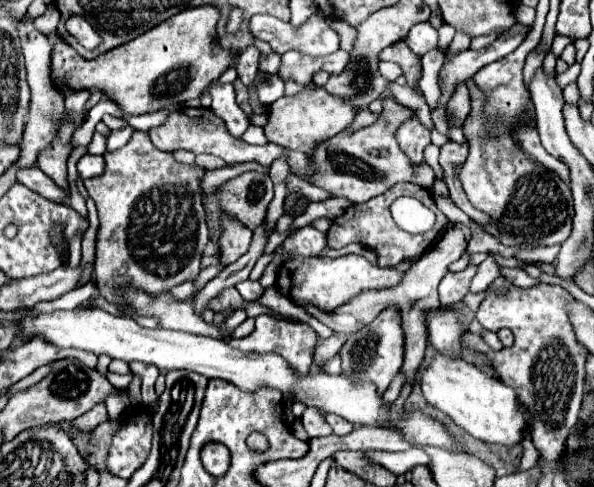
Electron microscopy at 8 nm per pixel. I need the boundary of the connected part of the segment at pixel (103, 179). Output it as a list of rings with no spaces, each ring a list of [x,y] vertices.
[[[133,132],[131,140],[119,148],[119,150],[113,150],[113,152],[105,152],[103,154],[105,158],[105,172],[101,176],[95,176],[95,178],[87,178],[85,180],[85,188],[89,192],[89,196],[93,198],[97,210],[99,210],[99,230],[97,230],[97,260],[95,260],[95,278],[97,278],[97,286],[99,286],[99,292],[109,300],[109,302],[115,302],[121,310],[125,312],[131,312],[133,316],[137,316],[131,308],[127,308],[127,304],[123,304],[123,298],[119,296],[121,288],[125,286],[135,286],[147,294],[161,294],[161,292],[167,292],[171,290],[173,286],[177,284],[183,284],[183,282],[189,282],[189,280],[195,280],[197,274],[199,274],[199,264],[201,264],[201,256],[203,256],[203,248],[205,244],[209,242],[209,232],[201,232],[199,224],[201,224],[201,202],[203,202],[203,188],[201,188],[201,178],[205,176],[205,168],[199,168],[197,164],[181,164],[173,158],[171,152],[161,152],[157,150],[153,144],[151,144],[151,138],[147,132]]]

